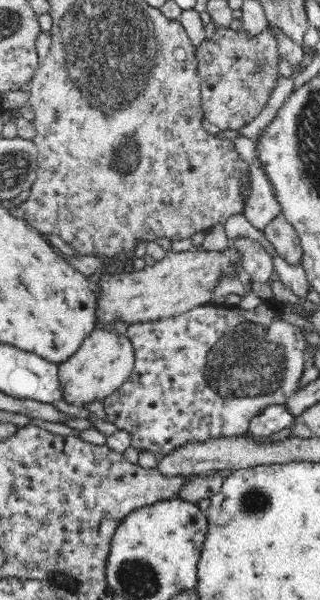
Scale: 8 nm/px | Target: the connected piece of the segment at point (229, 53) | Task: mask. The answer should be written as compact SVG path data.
M268 27L254 38L249 38L245 34L245 30L235 32L231 28L219 28L211 37L211 41L203 41L196 49L195 54L198 61L202 111L213 125L216 125L220 130L235 131L235 129L241 129L243 125L253 121L263 111L263 107L273 91L275 79L280 77L277 72L277 59L280 57L277 51L277 42Z

